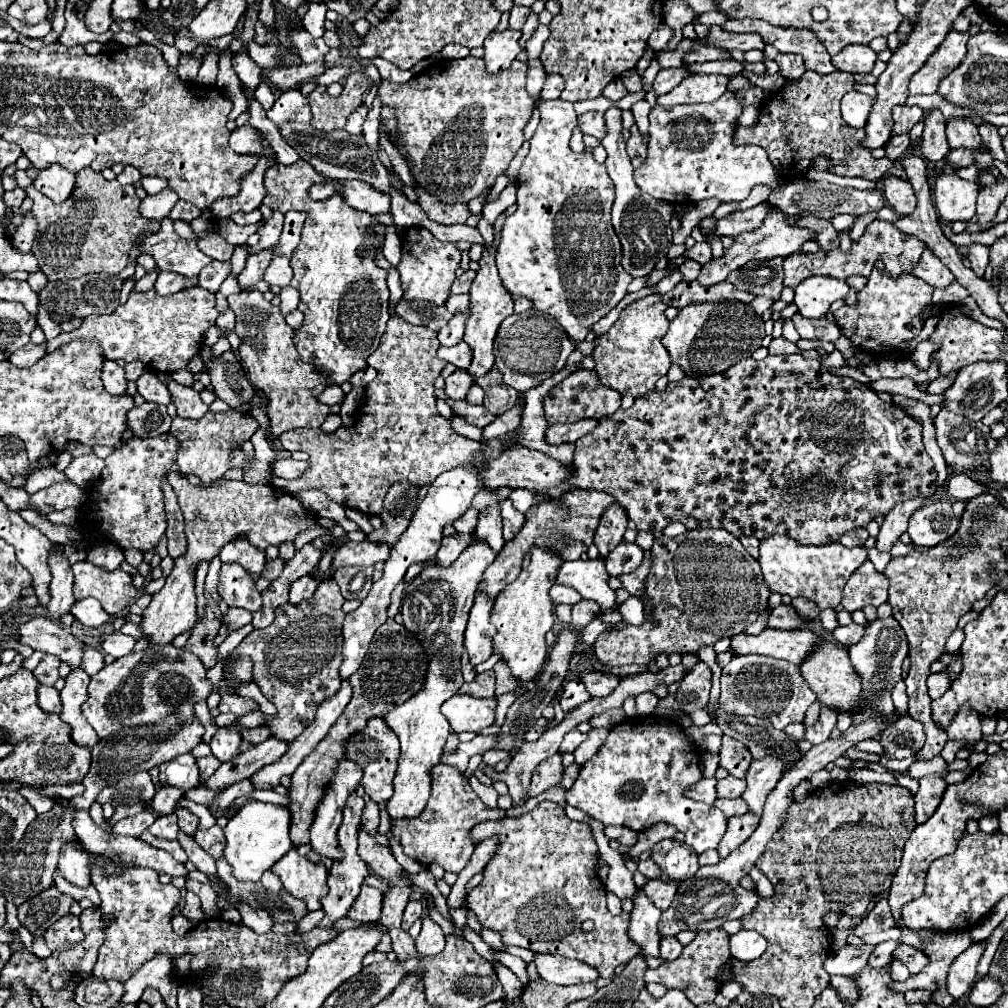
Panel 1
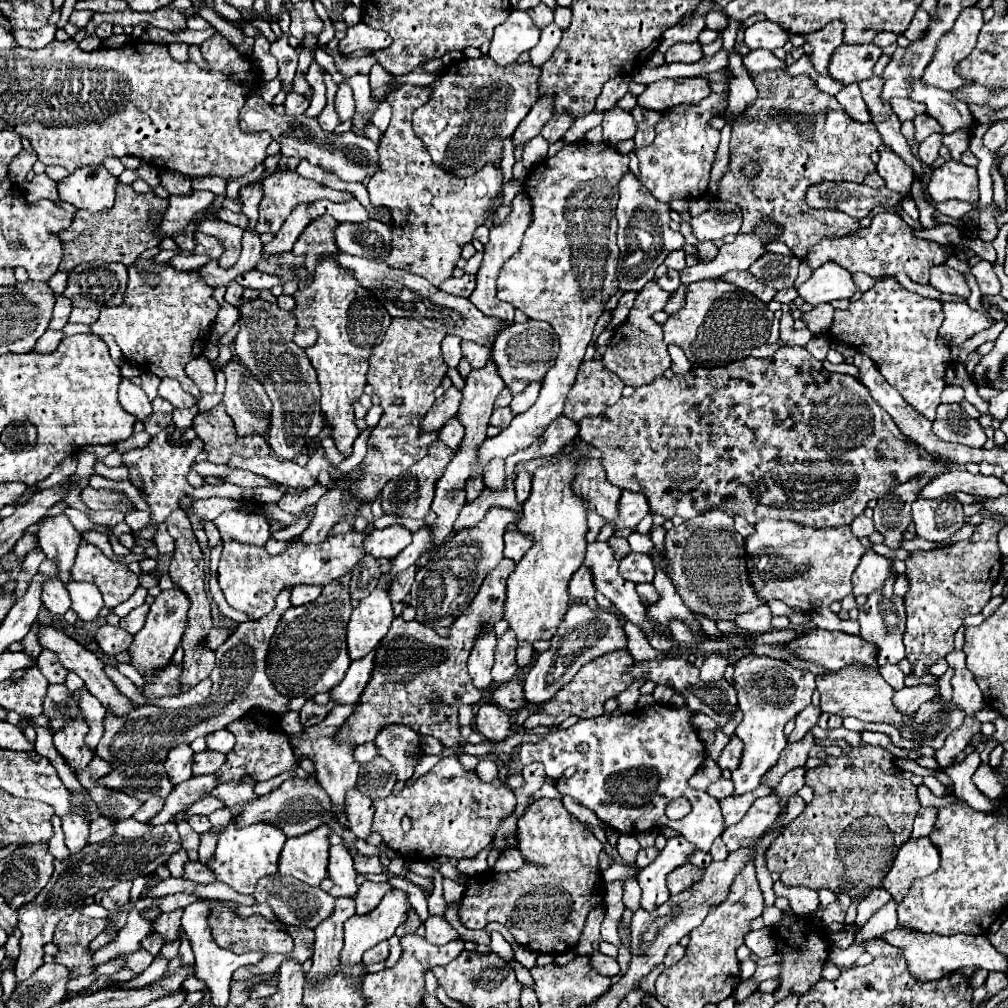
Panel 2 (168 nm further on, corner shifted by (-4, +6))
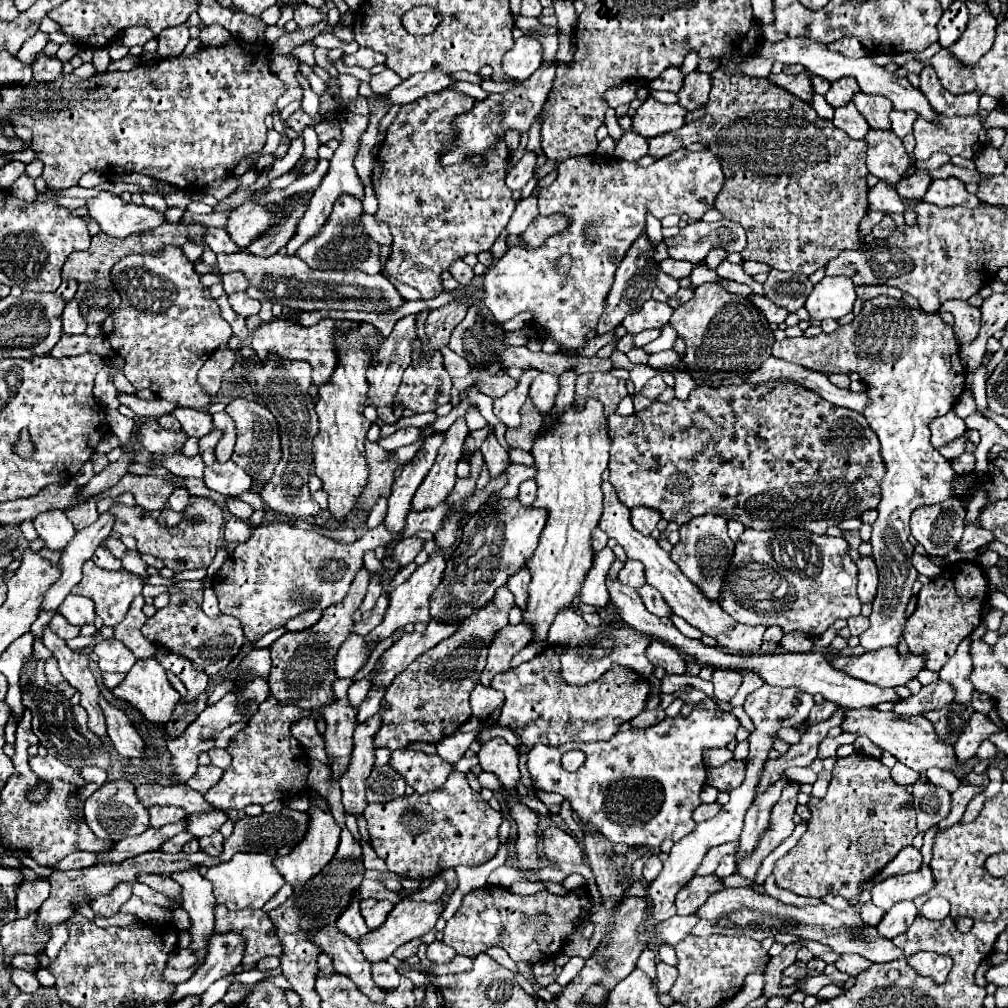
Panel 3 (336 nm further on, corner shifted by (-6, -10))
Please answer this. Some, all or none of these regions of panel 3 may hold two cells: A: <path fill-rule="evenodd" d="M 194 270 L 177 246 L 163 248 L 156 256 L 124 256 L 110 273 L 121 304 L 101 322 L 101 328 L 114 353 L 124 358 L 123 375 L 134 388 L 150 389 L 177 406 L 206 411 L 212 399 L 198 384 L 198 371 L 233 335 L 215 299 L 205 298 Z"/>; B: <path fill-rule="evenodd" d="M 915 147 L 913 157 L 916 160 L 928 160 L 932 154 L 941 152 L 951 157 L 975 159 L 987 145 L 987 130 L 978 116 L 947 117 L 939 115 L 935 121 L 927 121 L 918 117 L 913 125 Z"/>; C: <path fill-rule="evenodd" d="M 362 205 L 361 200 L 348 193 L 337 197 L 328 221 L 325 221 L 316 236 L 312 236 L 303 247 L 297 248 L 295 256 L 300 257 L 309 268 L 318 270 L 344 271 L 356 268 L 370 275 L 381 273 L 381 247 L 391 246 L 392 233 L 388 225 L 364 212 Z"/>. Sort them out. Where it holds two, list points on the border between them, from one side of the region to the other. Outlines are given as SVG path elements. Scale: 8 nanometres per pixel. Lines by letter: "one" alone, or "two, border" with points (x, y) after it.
A: one
B: one
C: two, border (362, 210), (359, 213), (358, 220), (363, 225), (363, 228), (381, 246)

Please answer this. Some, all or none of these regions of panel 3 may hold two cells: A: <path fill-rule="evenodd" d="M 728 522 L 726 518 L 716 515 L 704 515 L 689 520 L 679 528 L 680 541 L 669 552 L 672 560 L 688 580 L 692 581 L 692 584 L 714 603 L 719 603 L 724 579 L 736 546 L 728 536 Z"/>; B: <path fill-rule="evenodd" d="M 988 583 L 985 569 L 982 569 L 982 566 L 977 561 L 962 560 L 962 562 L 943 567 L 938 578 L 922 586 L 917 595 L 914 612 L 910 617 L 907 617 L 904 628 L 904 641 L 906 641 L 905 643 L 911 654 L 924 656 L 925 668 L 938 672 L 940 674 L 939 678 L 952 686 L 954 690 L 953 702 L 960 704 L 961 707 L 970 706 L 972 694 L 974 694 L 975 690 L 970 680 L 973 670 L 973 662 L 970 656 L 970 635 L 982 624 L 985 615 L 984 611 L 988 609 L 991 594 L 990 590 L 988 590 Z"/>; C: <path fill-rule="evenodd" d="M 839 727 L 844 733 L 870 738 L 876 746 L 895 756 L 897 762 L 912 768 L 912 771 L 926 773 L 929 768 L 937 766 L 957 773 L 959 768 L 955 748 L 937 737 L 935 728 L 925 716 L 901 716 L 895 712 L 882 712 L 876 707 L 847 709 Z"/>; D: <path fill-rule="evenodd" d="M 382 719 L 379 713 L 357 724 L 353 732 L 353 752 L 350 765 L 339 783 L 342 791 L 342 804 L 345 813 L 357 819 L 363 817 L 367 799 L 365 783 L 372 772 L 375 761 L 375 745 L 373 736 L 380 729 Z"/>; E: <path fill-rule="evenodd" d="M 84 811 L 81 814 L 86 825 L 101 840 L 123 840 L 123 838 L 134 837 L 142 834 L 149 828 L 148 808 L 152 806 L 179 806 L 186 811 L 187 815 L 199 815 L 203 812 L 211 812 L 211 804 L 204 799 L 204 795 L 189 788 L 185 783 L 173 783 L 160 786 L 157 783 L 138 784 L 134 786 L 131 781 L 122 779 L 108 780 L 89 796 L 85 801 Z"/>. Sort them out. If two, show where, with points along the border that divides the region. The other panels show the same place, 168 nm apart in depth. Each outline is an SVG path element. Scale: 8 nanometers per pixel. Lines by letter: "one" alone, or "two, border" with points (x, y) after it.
A: one
B: two, border (969, 637), (966, 636), (957, 645), (955, 652), (941, 666), (938, 672)
C: one
D: one
E: two, border (135, 786), (135, 797), (147, 809)

